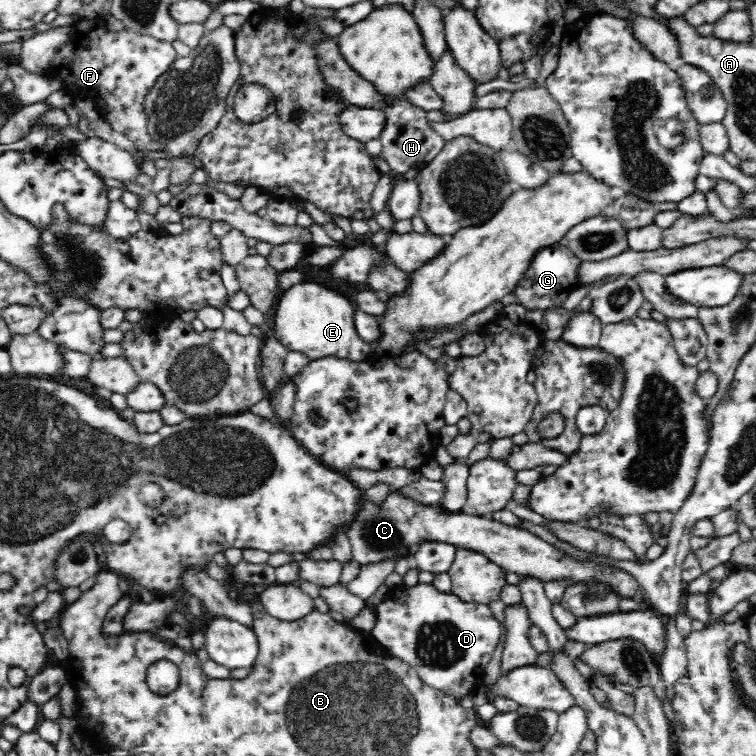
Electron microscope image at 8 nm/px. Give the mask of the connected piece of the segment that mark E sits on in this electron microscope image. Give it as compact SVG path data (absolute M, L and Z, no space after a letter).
M310 281L290 286L280 297L274 318L276 341L289 351L303 352L313 361L324 357L336 357L360 362L373 353L372 344L356 333L352 302L338 292Z

